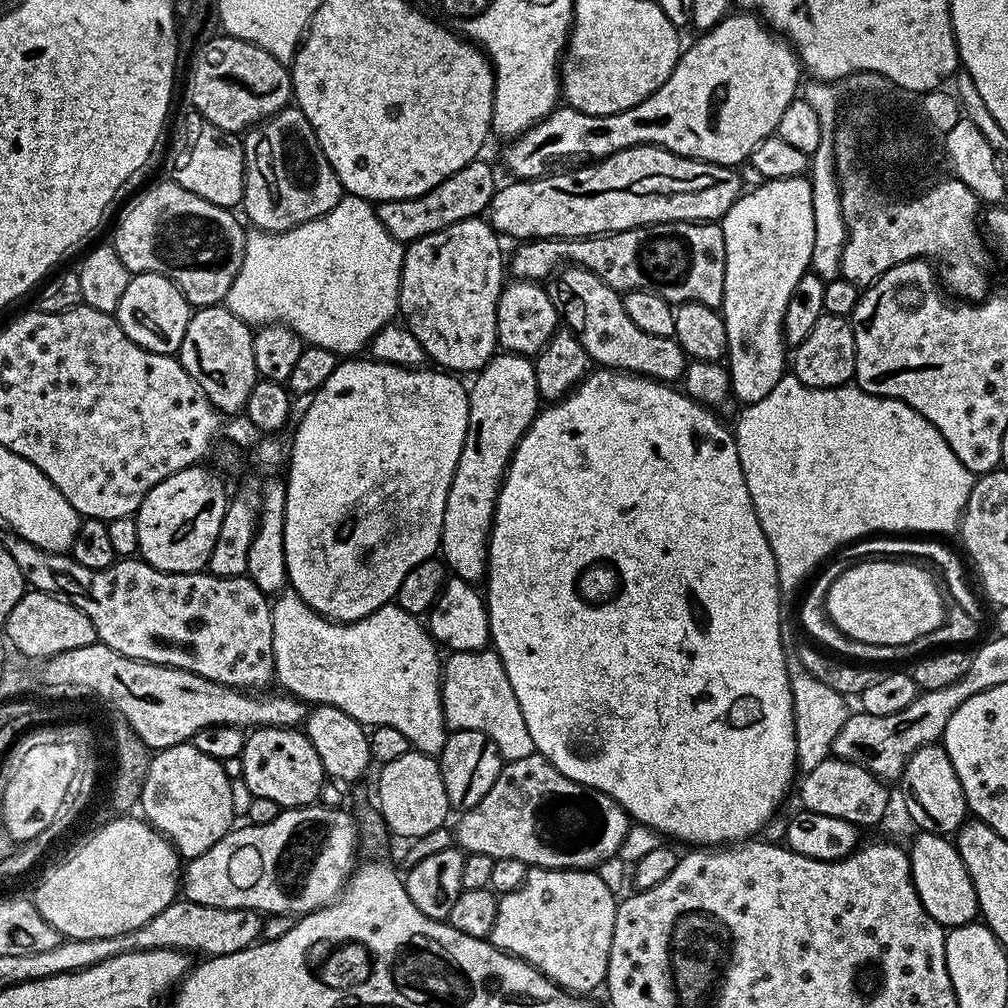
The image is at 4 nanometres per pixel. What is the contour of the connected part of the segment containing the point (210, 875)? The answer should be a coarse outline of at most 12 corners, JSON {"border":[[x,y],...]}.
{"border":[[343,807],[233,827],[182,868],[183,899],[299,918],[352,875]]}

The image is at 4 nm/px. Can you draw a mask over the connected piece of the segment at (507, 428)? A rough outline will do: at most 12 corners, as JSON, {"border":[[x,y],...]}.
{"border":[[501,351],[468,388],[468,433],[439,551],[486,576],[504,473],[542,401],[535,363]]}

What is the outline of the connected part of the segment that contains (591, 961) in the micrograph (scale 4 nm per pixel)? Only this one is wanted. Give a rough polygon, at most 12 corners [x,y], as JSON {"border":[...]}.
{"border":[[529,867],[490,943],[573,994],[605,983],[618,896]]}

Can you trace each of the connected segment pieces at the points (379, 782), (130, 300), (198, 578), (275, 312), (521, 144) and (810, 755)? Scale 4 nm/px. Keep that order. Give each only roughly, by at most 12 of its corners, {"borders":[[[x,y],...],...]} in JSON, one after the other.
{"borders":[[[410,750],[383,765],[389,833],[422,836],[450,809],[440,761]],[[138,272],[114,315],[135,344],[180,351],[193,311],[170,278]],[[9,531],[25,585],[101,644],[241,690],[276,680],[253,580],[90,570]],[[345,194],[249,231],[226,307],[348,358],[393,323],[405,245]],[[747,10],[681,51],[654,94],[560,106],[509,143],[539,180],[653,144],[737,166],[802,65]],[[788,670],[796,762],[829,759],[850,715],[845,693]]]}

